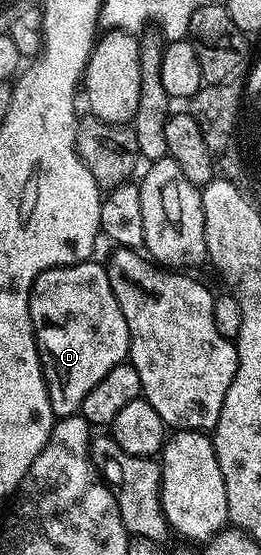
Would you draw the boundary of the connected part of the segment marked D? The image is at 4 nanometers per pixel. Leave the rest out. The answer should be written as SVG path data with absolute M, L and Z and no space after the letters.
M91 259L75 265L61 265L55 269L44 271L34 280L34 288L30 290L30 314L32 315L34 337L38 340L42 374L46 380L46 390L48 391L48 399L52 403L52 411L55 418L58 419L75 416L81 410L84 395L88 395L88 391L92 391L92 387L96 387L96 383L100 383L100 379L104 379L104 375L108 375L108 371L112 371L112 367L123 364L129 354L128 323L124 323L124 311L120 311L120 303L116 303L116 295L112 295L112 283L106 274L105 264L99 263L97 265L96 262L97 260Z

